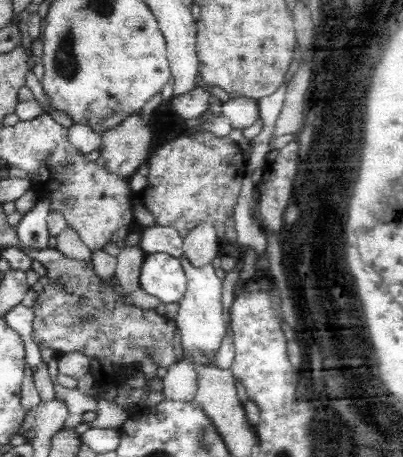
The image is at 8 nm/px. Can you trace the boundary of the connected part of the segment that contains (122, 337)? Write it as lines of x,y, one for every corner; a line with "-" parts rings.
55,248
41,251
23,250
31,257
35,265
41,266
44,275
51,280
50,284
44,286
43,292
37,294
35,303
29,308
32,313
29,337
38,346
45,345
61,355
72,352
85,355
90,362
88,373
93,376
98,386
120,383
121,375
130,375
133,367
139,367
141,370
148,356
151,356
151,360
155,362
161,373
175,363
173,337
177,329
174,319
159,315
152,310
126,305
124,296
128,293
119,285
119,281
116,278
110,284
102,281
94,271
92,263
88,263
87,260
69,259

